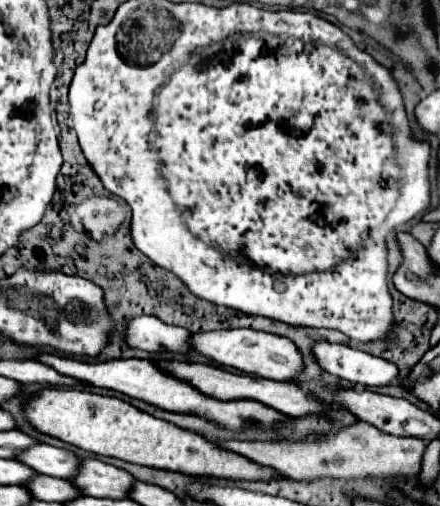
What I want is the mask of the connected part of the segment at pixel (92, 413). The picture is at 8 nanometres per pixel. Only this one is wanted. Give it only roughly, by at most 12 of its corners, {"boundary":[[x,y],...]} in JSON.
{"boundary":[[77,389],[27,401],[83,451],[231,481],[281,481],[207,437]]}

